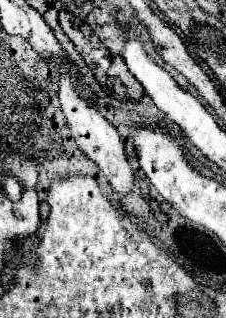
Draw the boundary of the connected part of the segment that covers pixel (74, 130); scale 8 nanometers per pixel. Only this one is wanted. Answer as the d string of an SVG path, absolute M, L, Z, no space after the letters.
M55 65L55 69L61 73L61 85L59 85L59 99L61 99L61 109L65 113L65 119L67 119L67 127L71 129L71 135L79 147L79 151L91 159L99 169L101 173L107 177L109 185L119 193L119 195L127 195L133 191L133 183L135 183L135 171L131 169L129 165L129 159L125 155L125 147L123 147L123 141L117 133L117 129L113 125L109 125L109 121L97 113L95 109L91 109L73 89L71 81L69 81L69 73L67 73L67 67L65 65Z

